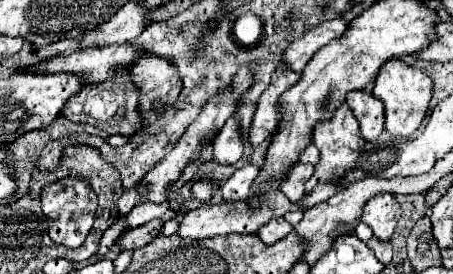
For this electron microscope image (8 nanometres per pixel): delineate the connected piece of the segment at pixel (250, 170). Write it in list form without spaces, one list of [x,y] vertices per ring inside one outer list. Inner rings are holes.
[[[248,163],[246,167],[238,169],[224,185],[222,185],[222,201],[244,201],[250,197],[250,185],[254,183],[256,175],[260,173],[260,167]]]

